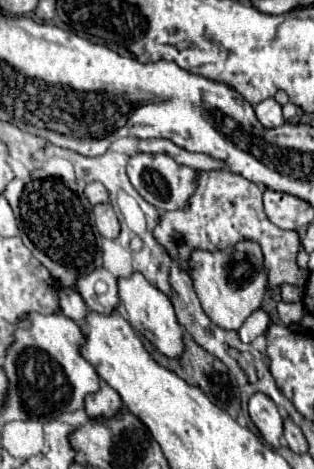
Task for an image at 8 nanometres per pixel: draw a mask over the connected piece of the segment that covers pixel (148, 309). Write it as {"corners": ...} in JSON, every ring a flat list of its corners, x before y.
{"corners":[[135,272,131,278,119,280,119,296,121,296,123,308,127,310,129,324,135,330,139,330,161,354,165,354,167,358,179,358,185,352,183,328,177,322,169,296,165,296,157,286,153,286,149,280,145,280,145,276,139,272]]}

